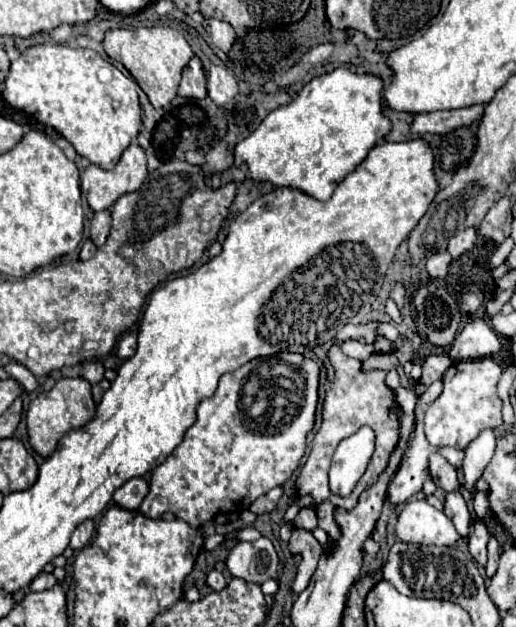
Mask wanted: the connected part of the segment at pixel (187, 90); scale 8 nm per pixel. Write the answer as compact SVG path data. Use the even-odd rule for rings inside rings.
M193 56L189 64L183 68L183 80L179 84L177 96L185 96L185 98L205 98L207 96L205 72L197 56Z

